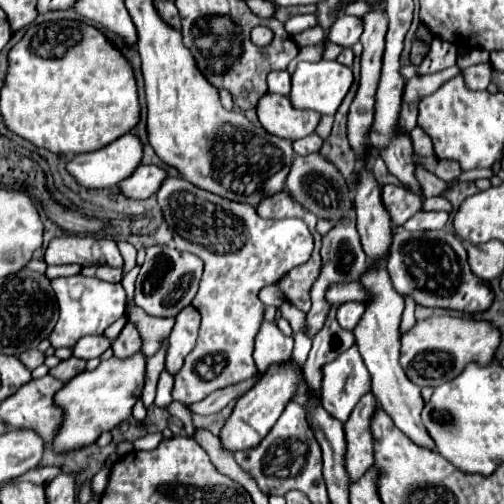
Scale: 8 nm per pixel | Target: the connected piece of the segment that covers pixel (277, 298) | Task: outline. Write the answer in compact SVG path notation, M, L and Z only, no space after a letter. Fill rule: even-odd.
M270 285L270 287L264 287L262 291L260 291L260 301L264 303L264 305L272 305L272 307L280 307L280 303L284 303L286 299L284 299L284 295L282 295L282 291L276 287L276 285Z

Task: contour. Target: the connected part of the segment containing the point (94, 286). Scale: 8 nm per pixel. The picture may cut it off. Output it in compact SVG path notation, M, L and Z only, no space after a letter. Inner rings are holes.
M72 275L72 277L60 277L52 281L52 289L58 299L60 319L50 333L52 347L74 347L78 339L86 335L102 335L116 319L120 319L126 313L126 295L124 287L120 283L108 283L100 281L96 277L84 277L84 275Z

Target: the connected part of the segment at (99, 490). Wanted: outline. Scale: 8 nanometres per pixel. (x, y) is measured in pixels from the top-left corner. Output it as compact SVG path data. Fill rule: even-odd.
M103 467L92 479L93 498L101 497L107 487L110 470Z

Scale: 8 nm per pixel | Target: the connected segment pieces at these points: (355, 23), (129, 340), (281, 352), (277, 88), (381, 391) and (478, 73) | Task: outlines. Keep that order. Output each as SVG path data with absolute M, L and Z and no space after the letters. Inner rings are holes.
M342 13L330 27L326 39L330 39L330 43L336 43L340 47L352 47L360 39L360 35L362 35L362 19L348 17Z
M128 321L124 325L124 329L120 331L120 335L112 341L112 351L114 351L116 357L126 359L126 357L138 353L140 349L142 349L142 337L140 337L136 325Z
M264 321L258 335L256 335L256 347L254 347L254 361L258 371L266 371L270 363L282 363L292 357L292 337L286 337L280 333L276 323Z
M272 71L268 75L268 91L278 95L290 95L290 73L288 71Z
M386 261L368 269L362 275L360 283L368 289L372 299L370 299L370 303L366 303L362 323L356 325L354 335L356 335L356 347L358 347L358 351L364 359L366 369L370 371L372 395L376 397L378 405L392 417L394 425L406 437L410 437L416 445L420 445L424 449L436 451L436 445L432 443L432 437L428 435L428 431L426 431L426 427L422 425L422 419L420 419L420 411L424 407L420 387L408 381L408 377L404 375L404 369L398 363L401 347L400 322L402 311L404 311L404 299L402 299L402 295L396 293L396 289L390 283L390 277L388 277L388 271L386 271Z
M478 63L462 71L464 81L470 89L486 89L492 83L492 63Z

